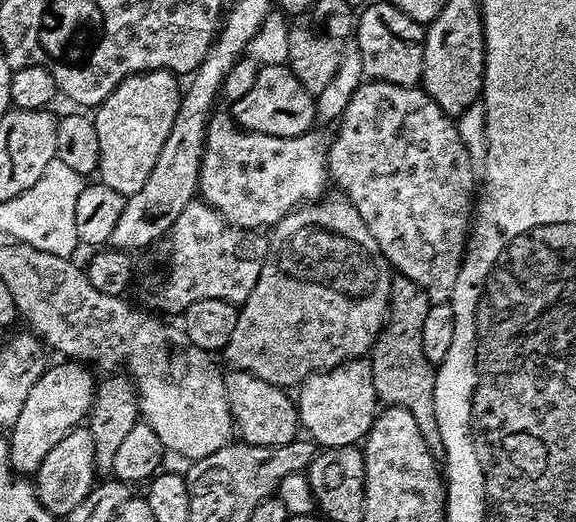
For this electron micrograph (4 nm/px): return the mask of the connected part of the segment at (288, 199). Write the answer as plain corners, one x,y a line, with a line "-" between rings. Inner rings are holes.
212,115
203,145
198,195
233,228
270,229
302,202
315,202
324,195
327,172
323,169
323,152
313,137
277,138
247,132
230,115

